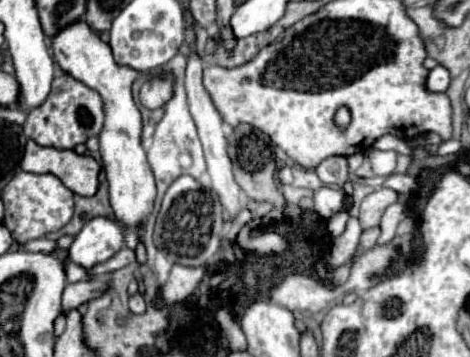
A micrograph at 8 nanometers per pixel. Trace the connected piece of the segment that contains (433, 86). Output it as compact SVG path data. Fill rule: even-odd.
M437 66L431 70L429 74L429 90L437 90L437 92L445 92L451 84L451 76L449 70L445 66Z

